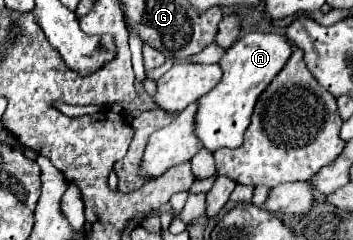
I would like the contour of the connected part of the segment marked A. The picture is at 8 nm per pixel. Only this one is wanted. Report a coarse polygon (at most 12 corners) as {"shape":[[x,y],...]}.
{"shape":[[244,34],[198,100],[206,150],[242,144],[258,96],[282,70],[284,36]]}

